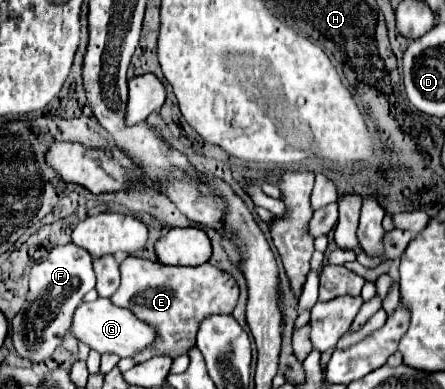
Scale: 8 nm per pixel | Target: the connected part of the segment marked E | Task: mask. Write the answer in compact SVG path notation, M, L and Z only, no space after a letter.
M127 256L121 262L121 286L111 296L111 302L115 306L131 310L139 320L157 328L159 340L155 340L153 348L147 348L141 356L135 356L137 362L145 362L155 354L167 354L171 358L185 354L187 348L191 348L191 344L195 344L195 332L197 332L199 320L203 320L203 316L211 316L211 314L231 314L237 304L237 298L239 298L239 288L235 284L235 280L211 264L203 264L203 266L195 266L195 268L163 266L159 262L143 260L137 256Z

